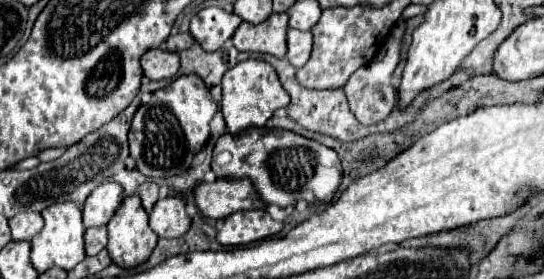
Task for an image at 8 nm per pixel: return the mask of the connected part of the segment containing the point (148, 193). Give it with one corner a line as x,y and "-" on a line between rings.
145,182
145,184
139,186
139,192
137,194
139,194
141,202
143,202
143,208
147,212
151,212
151,208
155,206
155,202
159,200
157,198
157,184
155,182

